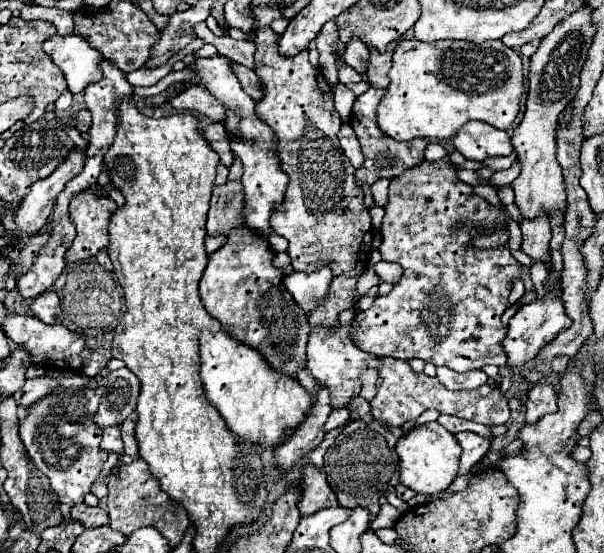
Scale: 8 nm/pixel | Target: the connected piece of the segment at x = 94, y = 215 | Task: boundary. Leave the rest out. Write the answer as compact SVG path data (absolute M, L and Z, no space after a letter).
M96 189L78 195L70 203L70 219L76 225L76 237L66 253L66 261L84 261L108 247L108 225L116 203L112 199L96 199Z

